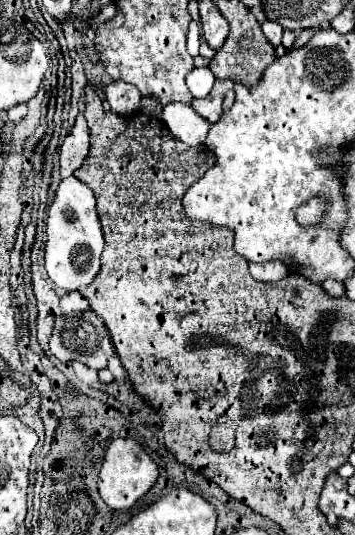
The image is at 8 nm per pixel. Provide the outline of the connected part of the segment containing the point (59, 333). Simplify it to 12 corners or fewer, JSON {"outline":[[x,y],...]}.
{"outline":[[94,311],[60,315],[50,351],[96,371],[114,355]]}

